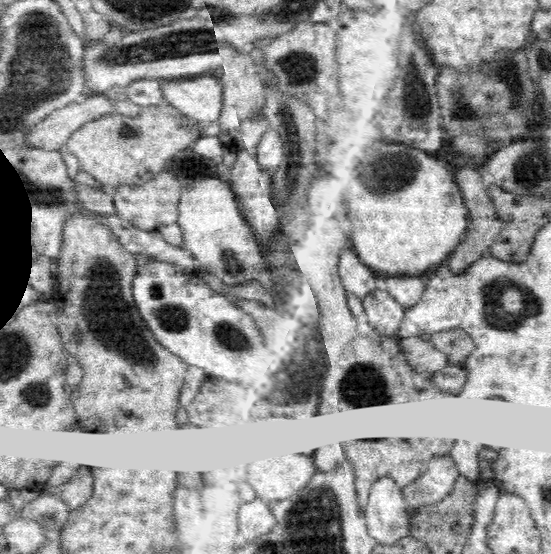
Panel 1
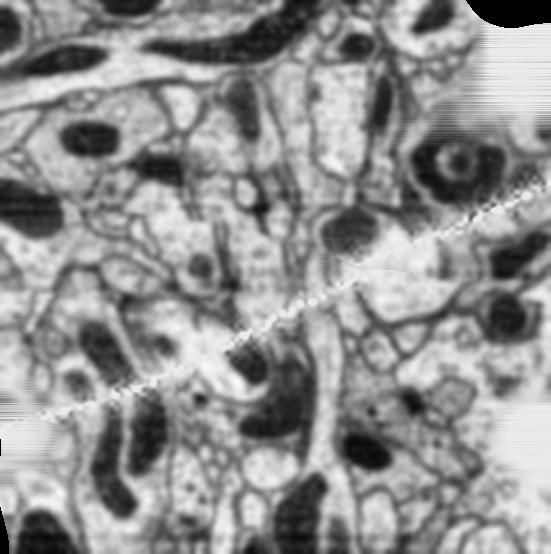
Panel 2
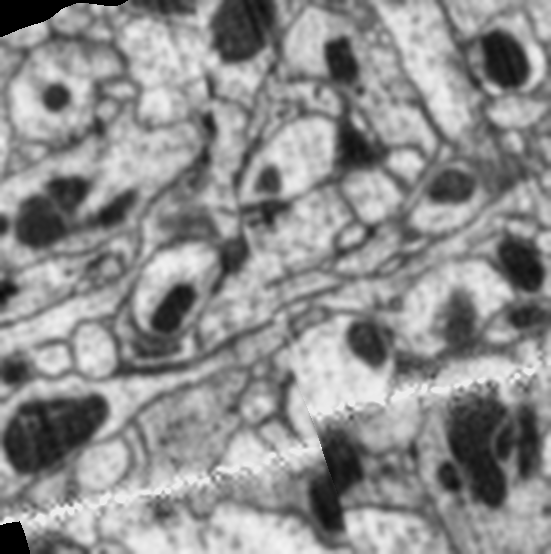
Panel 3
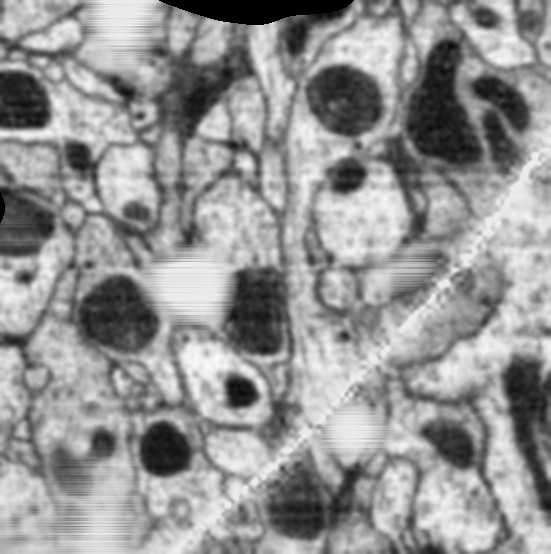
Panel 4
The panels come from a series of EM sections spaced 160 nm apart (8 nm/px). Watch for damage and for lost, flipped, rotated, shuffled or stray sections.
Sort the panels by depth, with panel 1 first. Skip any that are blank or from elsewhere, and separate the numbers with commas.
1, 2, 3, 4

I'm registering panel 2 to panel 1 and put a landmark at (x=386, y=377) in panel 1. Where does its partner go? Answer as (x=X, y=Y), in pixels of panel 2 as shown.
(x=380, y=434)

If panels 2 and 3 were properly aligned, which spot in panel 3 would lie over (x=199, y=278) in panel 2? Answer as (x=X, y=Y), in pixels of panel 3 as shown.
(x=251, y=195)

